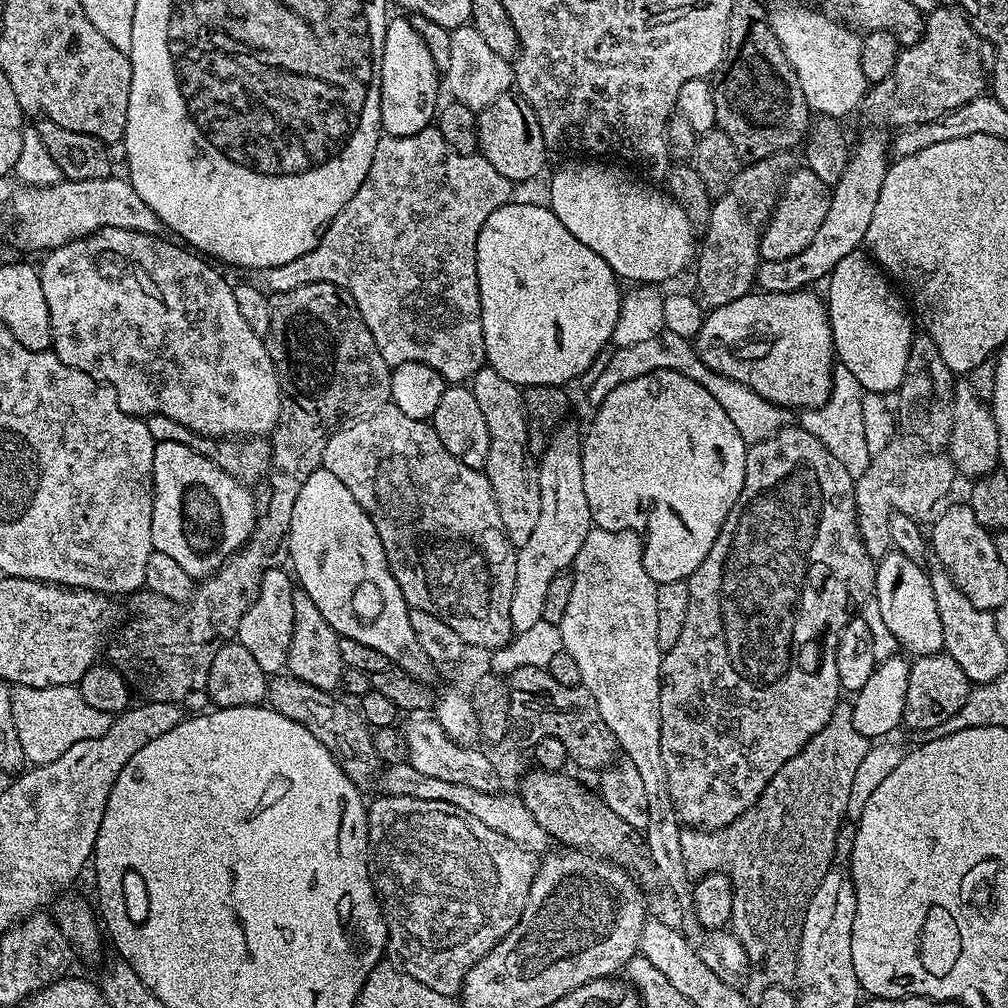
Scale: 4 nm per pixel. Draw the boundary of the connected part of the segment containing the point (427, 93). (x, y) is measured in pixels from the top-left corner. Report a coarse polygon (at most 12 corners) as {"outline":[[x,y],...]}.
{"outline":[[408,18],[389,19],[380,127],[433,123],[442,73]]}

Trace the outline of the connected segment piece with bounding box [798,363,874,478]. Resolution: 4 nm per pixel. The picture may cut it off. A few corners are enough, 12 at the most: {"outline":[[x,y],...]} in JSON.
{"outline":[[844,364],[832,395],[803,409],[814,434],[854,478],[874,455],[862,423],[863,386]]}

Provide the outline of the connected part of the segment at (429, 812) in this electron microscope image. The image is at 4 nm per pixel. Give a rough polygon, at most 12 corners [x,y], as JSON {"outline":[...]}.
{"outline":[[377,795],[386,956],[438,994],[522,918],[538,860],[450,802]]}

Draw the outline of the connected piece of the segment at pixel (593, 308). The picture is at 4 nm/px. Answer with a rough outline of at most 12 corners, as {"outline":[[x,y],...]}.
{"outline":[[547,203],[478,230],[486,364],[568,386],[622,284]]}

